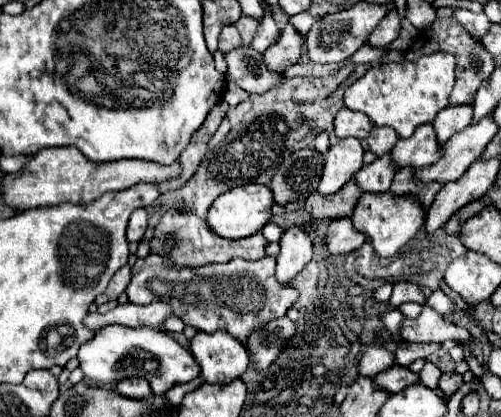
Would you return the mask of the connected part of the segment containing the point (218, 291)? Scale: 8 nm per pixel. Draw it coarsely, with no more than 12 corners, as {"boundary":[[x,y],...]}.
{"boundary":[[274,257],[182,269],[134,263],[134,305],[174,315],[246,345],[298,299]]}

